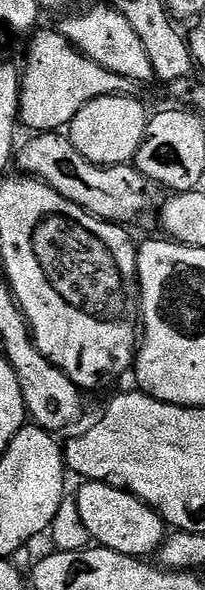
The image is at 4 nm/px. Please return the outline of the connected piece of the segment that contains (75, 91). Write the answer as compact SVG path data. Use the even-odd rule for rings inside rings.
M38 29L33 32L34 40L30 43L30 52L26 55L26 71L21 72L22 76L22 92L20 93L20 105L18 113L23 124L26 123L31 127L34 133L58 133L63 129L69 128L70 123L76 117L76 113L80 113L80 109L84 109L84 105L88 105L92 101L96 101L100 97L108 97L109 95L129 95L137 96L140 91L140 85L136 81L132 81L128 77L120 77L116 73L112 73L112 69L104 69L104 65L96 65L96 61L87 59L82 52L77 51L75 47L62 36L61 30L42 31Z

